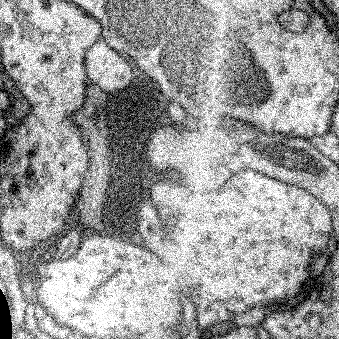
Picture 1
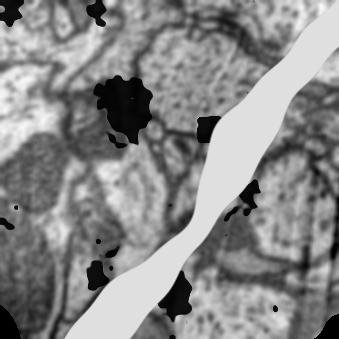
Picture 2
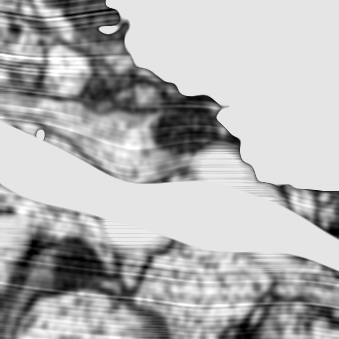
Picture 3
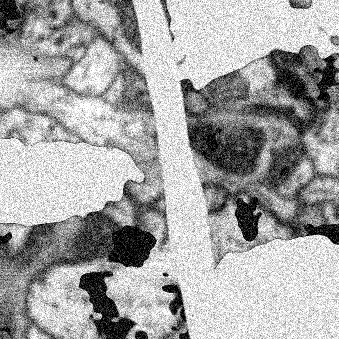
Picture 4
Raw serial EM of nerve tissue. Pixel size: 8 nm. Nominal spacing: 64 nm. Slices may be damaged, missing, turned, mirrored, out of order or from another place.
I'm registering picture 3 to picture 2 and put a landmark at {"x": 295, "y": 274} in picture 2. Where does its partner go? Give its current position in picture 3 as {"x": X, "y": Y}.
{"x": 4, "y": 311}

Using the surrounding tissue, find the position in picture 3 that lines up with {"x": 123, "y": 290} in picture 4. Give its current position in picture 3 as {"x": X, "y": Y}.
{"x": 103, "y": 324}

